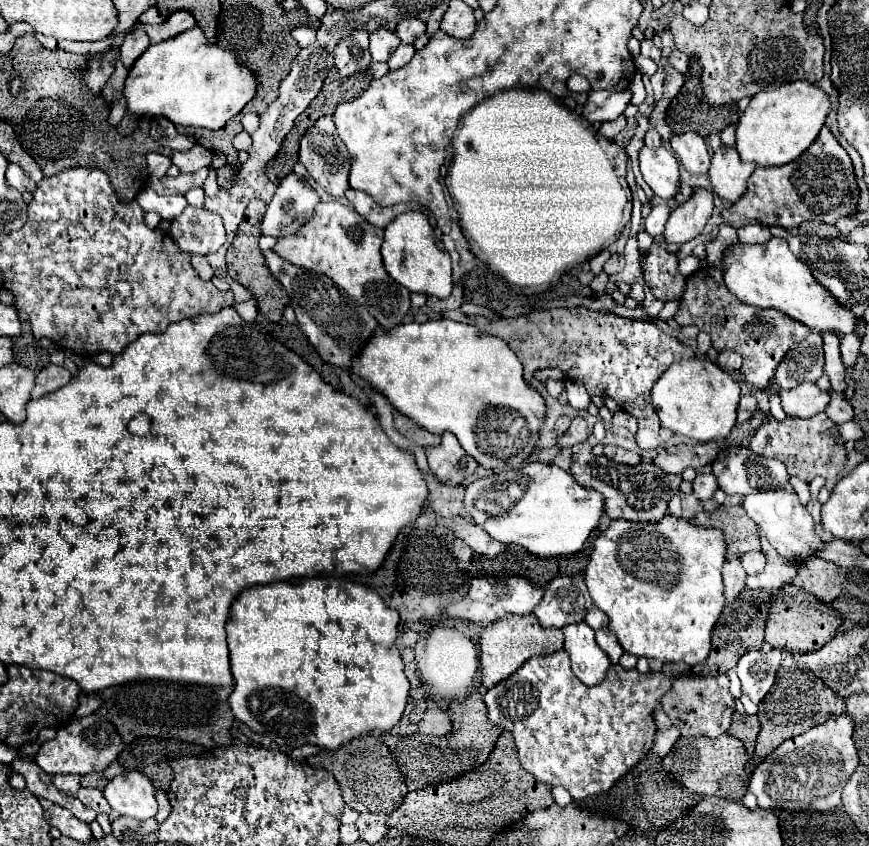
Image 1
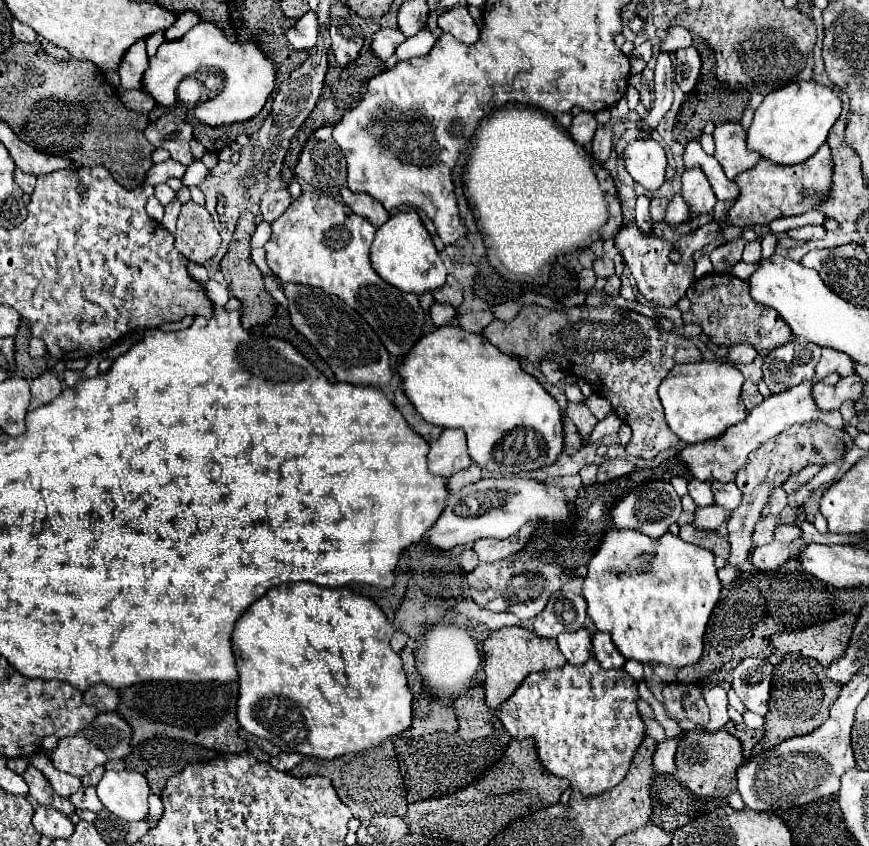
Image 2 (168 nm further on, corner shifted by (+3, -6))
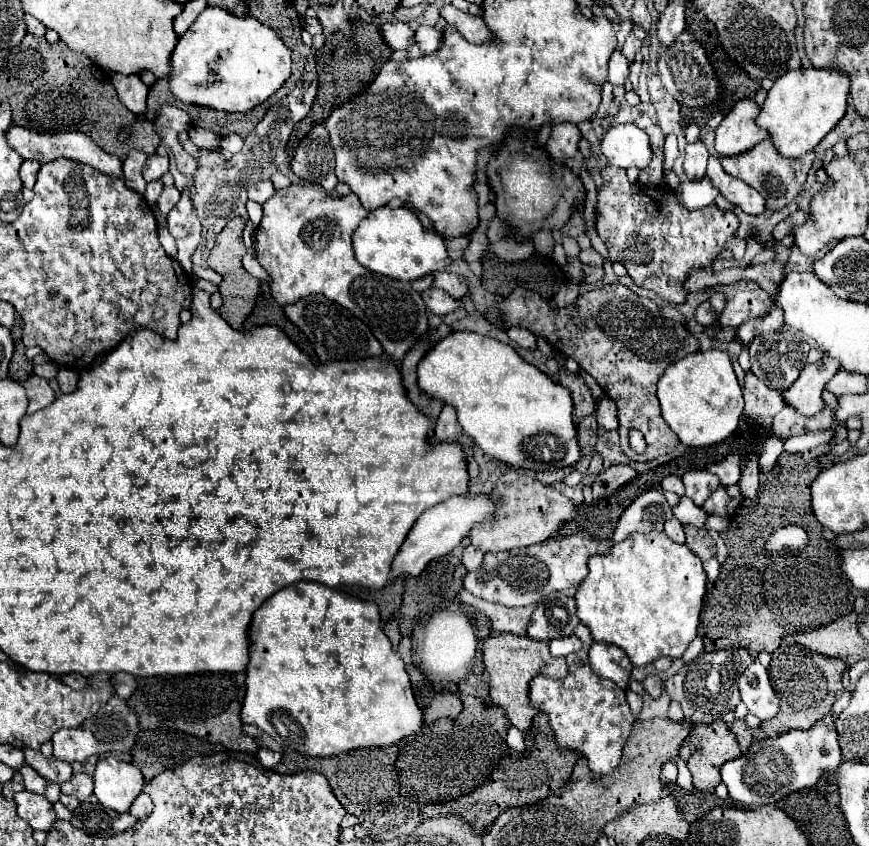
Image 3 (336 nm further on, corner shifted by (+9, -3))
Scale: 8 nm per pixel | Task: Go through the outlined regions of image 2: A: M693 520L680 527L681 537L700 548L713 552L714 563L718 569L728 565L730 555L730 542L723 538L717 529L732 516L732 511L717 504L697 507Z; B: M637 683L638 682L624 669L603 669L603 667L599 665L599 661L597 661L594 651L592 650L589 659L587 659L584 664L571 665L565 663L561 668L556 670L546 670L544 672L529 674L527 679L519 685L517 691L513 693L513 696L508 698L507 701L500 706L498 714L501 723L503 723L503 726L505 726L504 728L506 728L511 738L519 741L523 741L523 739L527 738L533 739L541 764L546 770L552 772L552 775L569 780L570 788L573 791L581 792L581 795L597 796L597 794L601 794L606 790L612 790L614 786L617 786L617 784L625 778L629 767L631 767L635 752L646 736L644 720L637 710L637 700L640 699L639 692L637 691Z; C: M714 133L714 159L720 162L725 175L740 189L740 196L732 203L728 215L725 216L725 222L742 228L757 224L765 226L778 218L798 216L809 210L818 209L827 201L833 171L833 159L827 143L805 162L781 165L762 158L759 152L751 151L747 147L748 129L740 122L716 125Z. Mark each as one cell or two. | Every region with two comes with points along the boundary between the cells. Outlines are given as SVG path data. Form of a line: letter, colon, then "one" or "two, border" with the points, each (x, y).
A: two, border (689, 525), (695, 528), (702, 527), (716, 531)
B: one
C: two, border (762, 158), (753, 169), (746, 170), (733, 180)

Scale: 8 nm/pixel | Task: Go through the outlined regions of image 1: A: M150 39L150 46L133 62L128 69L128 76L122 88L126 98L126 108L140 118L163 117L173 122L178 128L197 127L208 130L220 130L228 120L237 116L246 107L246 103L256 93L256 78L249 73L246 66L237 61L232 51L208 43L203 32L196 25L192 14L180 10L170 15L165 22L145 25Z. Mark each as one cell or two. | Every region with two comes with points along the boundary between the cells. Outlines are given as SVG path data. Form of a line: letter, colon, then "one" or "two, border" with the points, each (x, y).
A: two, border (196, 25), (170, 39), (151, 43)

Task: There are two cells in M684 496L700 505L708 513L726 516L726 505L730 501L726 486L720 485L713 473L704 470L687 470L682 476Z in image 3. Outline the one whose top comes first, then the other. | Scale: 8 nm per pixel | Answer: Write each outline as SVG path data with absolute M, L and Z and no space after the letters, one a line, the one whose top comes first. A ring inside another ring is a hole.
M687 470L682 476L685 486L684 496L689 497L695 504L703 506L715 489L719 488L720 481L713 473L704 470Z
M720 485L719 488L715 489L714 493L711 493L703 503L703 509L708 513L716 514L718 516L726 516L726 505L730 501L730 495L727 493L726 486Z

